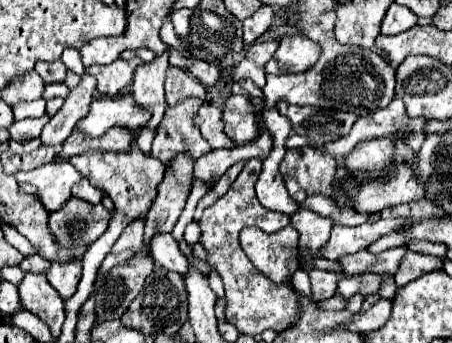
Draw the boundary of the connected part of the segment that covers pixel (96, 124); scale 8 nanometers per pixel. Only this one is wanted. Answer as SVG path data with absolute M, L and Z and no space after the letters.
M128 91L114 99L102 97L92 101L90 113L86 115L86 119L78 123L76 129L88 133L90 137L100 137L114 125L140 129L146 123L148 123L148 111L140 109L140 105L132 101L132 93Z

